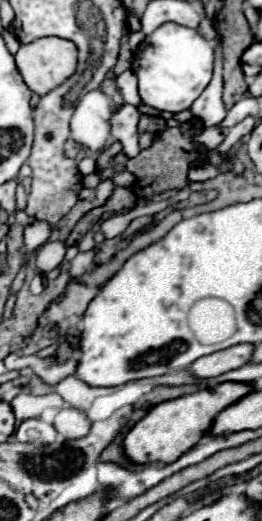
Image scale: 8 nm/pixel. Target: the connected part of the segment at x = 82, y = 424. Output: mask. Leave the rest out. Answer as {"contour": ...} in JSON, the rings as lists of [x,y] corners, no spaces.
{"contour":[[[64,407],[54,417],[54,427],[60,435],[64,435],[64,439],[80,439],[90,431],[90,421],[82,411]]]}

